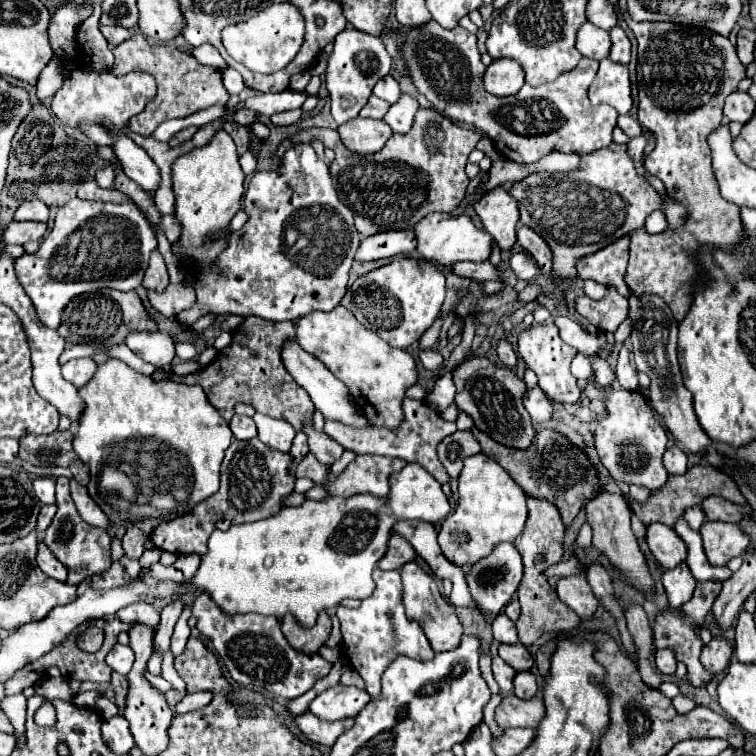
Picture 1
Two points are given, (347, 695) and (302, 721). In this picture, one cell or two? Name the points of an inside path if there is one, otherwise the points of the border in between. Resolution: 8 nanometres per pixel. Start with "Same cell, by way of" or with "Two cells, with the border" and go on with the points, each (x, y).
Two cells, with the border (307, 711), (311, 712), (311, 715), (317, 716), (320, 720), (327, 720), (330, 722), (343, 719), (355, 719)

